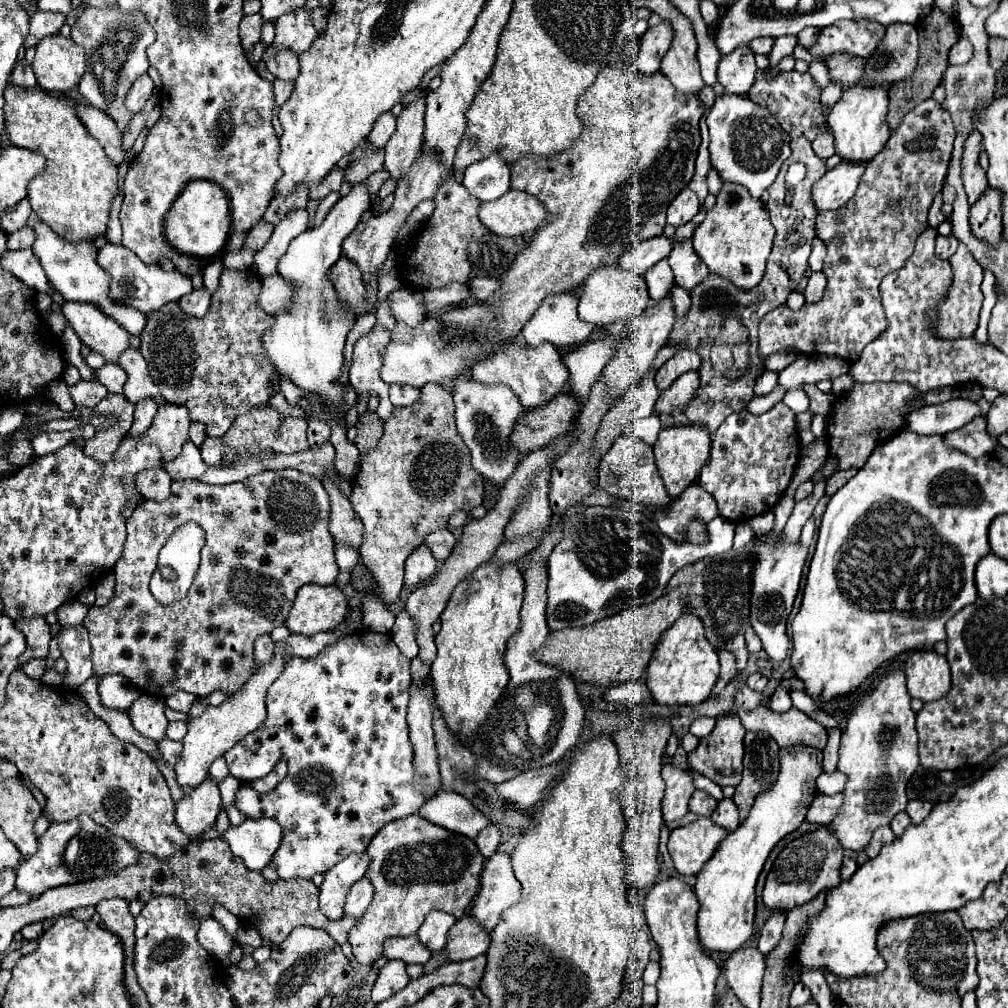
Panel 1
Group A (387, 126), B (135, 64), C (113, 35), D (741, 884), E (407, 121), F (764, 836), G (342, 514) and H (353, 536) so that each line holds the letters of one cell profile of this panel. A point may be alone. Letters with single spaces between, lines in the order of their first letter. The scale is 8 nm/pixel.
A
B C
D F
E
G H

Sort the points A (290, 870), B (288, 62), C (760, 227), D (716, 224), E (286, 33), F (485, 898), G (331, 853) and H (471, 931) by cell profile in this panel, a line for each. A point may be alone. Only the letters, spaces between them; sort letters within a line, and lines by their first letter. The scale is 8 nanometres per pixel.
A G
B
C D
E
F
H

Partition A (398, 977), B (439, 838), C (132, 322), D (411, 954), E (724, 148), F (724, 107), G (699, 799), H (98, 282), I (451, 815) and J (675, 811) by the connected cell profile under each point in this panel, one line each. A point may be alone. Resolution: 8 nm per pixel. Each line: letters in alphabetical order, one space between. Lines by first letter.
A
B
C H
D
E F
G
I
J

